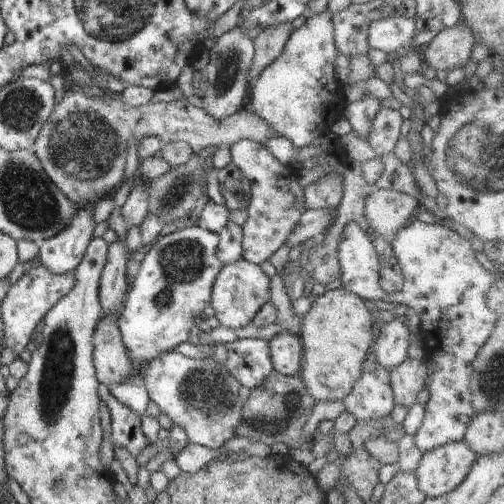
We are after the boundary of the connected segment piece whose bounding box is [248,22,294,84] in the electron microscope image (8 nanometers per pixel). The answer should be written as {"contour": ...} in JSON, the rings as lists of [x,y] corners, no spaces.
{"contour":[[[284,22],[253,34],[254,60],[248,72],[249,84],[254,81],[254,78],[258,78],[261,72],[279,57],[279,54],[282,54],[282,49],[293,30],[290,22]]]}

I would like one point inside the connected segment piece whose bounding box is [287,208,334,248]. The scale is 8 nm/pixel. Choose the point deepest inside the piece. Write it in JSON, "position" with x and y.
{"position":[314,222]}

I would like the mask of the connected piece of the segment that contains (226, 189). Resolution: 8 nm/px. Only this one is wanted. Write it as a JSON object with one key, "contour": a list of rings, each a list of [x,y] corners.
{"contour":[[[231,161],[221,169],[215,169],[218,182],[220,182],[220,192],[224,196],[224,202],[231,211],[248,208],[251,198],[251,188],[248,180],[244,178],[241,170]]]}

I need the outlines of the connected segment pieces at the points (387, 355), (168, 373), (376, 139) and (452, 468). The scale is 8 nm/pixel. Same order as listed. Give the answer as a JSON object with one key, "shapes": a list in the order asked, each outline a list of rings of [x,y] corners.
{"shapes":[[[[401,316],[390,322],[381,322],[380,325],[378,338],[376,338],[376,342],[374,342],[374,356],[376,356],[377,364],[380,364],[382,368],[386,368],[386,370],[390,371],[392,368],[400,366],[408,357],[406,350],[408,350],[411,333],[404,325]]],[[[175,352],[160,354],[142,370],[141,381],[149,397],[158,404],[161,412],[169,416],[174,425],[186,430],[190,443],[206,446],[208,450],[218,450],[230,438],[235,437],[236,426],[242,420],[241,408],[244,399],[239,395],[242,384],[214,358],[196,359]]],[[[380,107],[378,114],[374,117],[374,124],[367,140],[375,150],[376,157],[394,152],[396,142],[402,138],[400,126],[403,119],[399,110]]],[[[464,440],[426,452],[414,471],[418,488],[428,499],[450,494],[468,476],[477,456]]]]}

